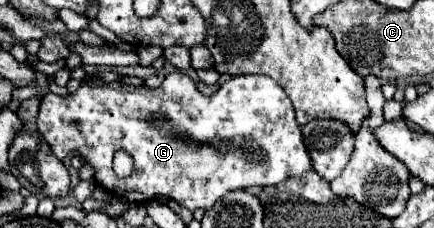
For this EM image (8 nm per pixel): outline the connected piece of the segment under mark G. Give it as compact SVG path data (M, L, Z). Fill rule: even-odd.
M180 71L166 75L164 83L156 89L146 85L136 87L120 81L104 83L100 79L84 79L74 95L63 98L49 92L40 100L38 129L50 143L56 157L63 160L72 151L80 151L86 163L96 169L96 181L110 193L124 197L130 203L142 203L164 195L188 207L190 211L198 207L208 211L232 189L278 185L290 177L300 177L312 171L312 159L304 145L294 105L282 87L266 75L234 77L212 95L200 93L196 81ZM118 149L124 149L134 157L134 171L128 179L120 179L112 169L112 155Z

